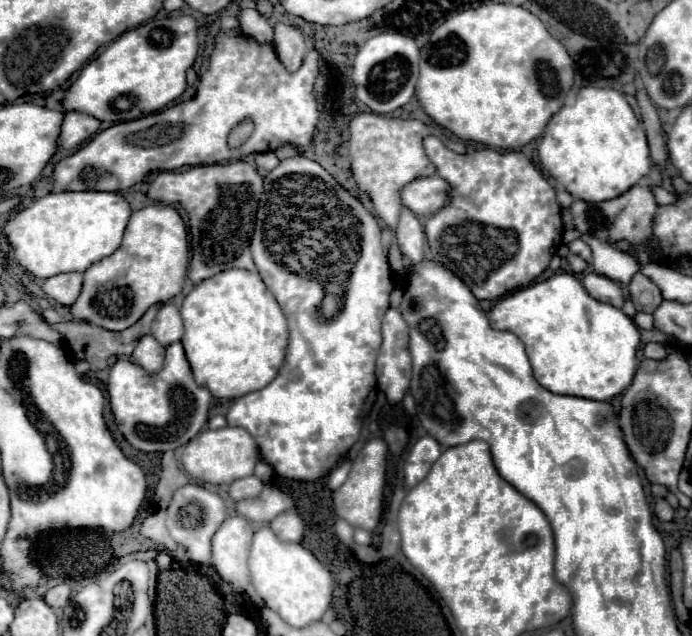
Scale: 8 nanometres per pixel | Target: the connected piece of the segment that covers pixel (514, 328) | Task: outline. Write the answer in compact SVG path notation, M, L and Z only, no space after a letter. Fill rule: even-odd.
M556 273L546 281L522 287L512 295L502 297L490 311L490 325L494 329L514 333L526 345L536 381L552 393L612 401L632 383L636 371L636 351L640 345L636 323L622 309L592 299L572 273Z

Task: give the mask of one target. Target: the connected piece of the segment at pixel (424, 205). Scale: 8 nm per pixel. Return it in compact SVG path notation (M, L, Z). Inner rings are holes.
M438 175L416 179L402 189L402 205L418 217L430 217L446 203L450 203L450 185Z

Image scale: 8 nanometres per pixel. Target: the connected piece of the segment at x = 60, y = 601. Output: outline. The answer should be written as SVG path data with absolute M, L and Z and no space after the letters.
M58 583L58 585L50 587L44 595L44 601L54 609L64 607L68 603L68 599L70 599L70 587L66 583Z

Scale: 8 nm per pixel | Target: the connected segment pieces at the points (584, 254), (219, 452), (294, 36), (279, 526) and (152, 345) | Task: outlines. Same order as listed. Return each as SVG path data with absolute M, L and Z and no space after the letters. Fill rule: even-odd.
M574 239L574 241L568 245L568 249L570 249L572 253L580 255L580 257L582 257L582 259L586 259L586 261L590 261L590 259L592 259L592 251L590 251L590 247L588 247L582 239Z
M222 427L222 429L206 429L198 433L182 451L182 467L192 479L204 483L232 483L234 479L248 477L254 473L254 465L258 461L258 449L252 435L242 427Z
M278 21L274 25L274 45L288 71L296 71L306 55L306 41L296 25Z
M284 511L282 515L278 515L270 527L274 529L274 533L282 539L282 541L300 541L302 533L304 533L304 521L296 511Z
M144 335L136 343L132 351L132 359L148 373L156 373L158 369L162 369L164 363L164 347L152 335Z

